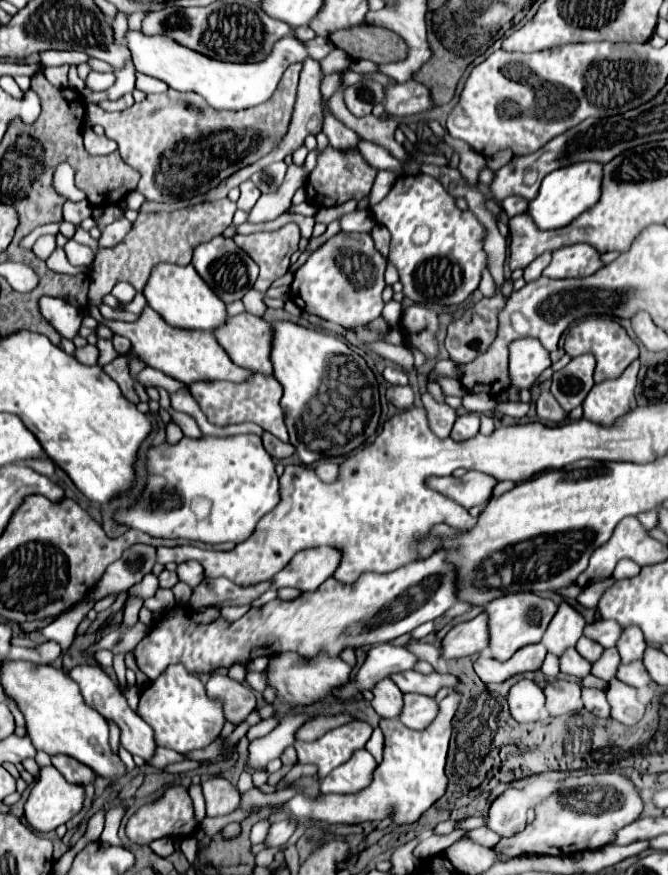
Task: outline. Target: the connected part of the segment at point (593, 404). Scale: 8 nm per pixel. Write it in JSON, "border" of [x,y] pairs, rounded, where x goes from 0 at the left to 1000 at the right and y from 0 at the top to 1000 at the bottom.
{"border":[[[948,413],[924,433],[894,438],[873,458],[873,477],[888,483],[912,486],[918,479],[951,467],[954,461],[948,447],[954,440],[954,426],[957,413]]]}

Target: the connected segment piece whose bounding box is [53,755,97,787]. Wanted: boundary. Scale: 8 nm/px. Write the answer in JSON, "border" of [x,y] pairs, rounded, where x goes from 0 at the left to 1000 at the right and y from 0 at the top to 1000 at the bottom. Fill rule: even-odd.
{"border":[[[82,863],[79,865],[79,874],[97,886],[97,890],[103,890],[103,895],[112,897],[142,897],[142,883],[133,881],[133,877],[127,877],[124,872],[115,872],[115,867],[103,867],[100,863]]]}

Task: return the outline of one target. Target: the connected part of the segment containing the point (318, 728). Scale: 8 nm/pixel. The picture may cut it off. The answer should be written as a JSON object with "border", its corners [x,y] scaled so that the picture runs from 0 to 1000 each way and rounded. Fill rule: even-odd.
{"border":[[[507,815],[507,817],[490,817],[490,819],[475,819],[475,822],[466,822],[457,831],[451,831],[451,835],[445,838],[445,847],[472,847],[478,845],[481,840],[487,840],[490,835],[501,833],[501,831],[510,831],[522,824],[531,824],[528,817],[522,815]]]}

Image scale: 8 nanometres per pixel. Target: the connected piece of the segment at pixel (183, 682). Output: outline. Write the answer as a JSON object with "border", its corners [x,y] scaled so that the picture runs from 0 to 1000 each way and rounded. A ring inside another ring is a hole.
{"border":[[[256,760],[235,778],[211,790],[205,817],[232,835],[235,849],[265,861],[286,861],[319,849],[337,829],[334,803],[310,794],[307,778],[274,760]]]}

